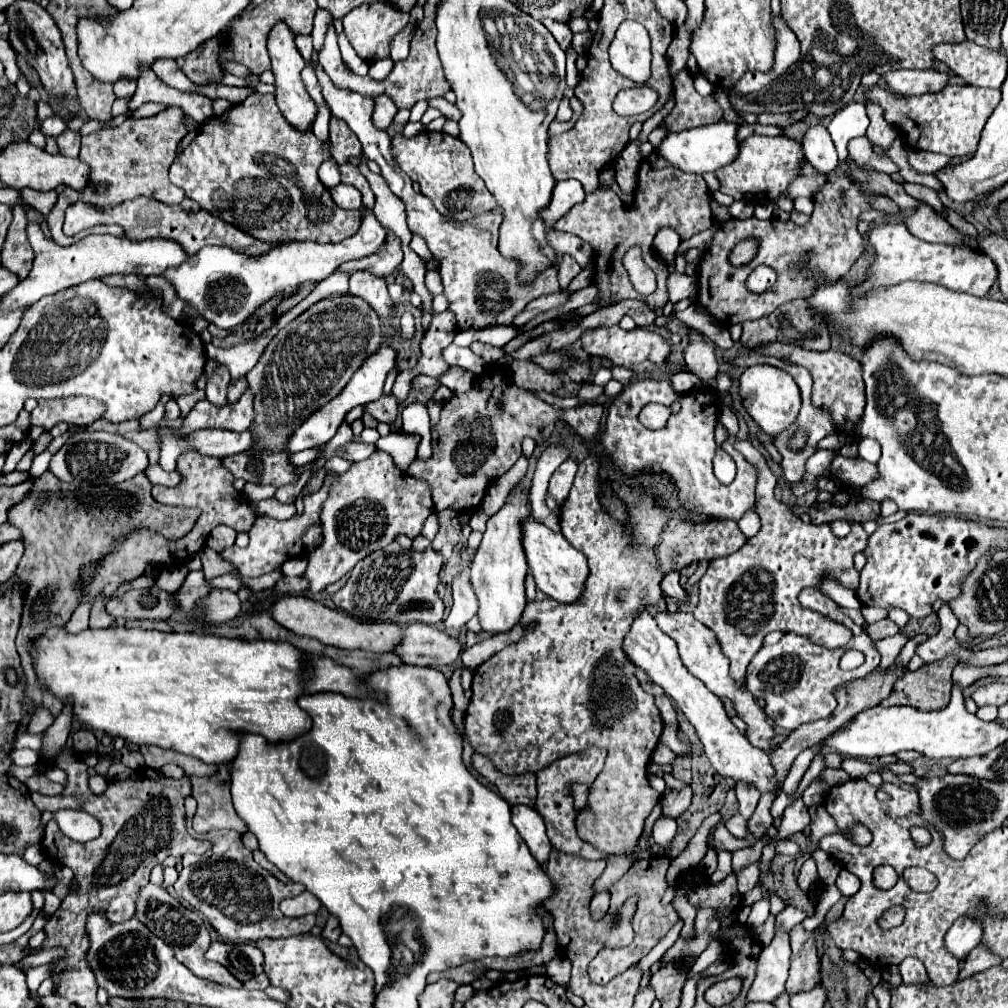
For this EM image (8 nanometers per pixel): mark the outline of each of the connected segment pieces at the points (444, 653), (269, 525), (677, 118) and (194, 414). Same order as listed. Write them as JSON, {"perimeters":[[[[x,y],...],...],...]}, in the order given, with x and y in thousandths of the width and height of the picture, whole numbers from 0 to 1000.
{"perimeters":[[[[407,619],[401,623],[399,643],[393,649],[411,661],[442,661],[450,659],[454,649],[458,647],[458,639],[450,629],[437,625],[425,619]]],[[[325,468],[323,470],[323,476],[321,476],[321,482],[315,486],[315,490],[310,490],[306,494],[301,494],[302,508],[300,512],[292,512],[290,516],[274,516],[274,514],[268,514],[268,512],[256,512],[250,526],[248,526],[248,540],[246,544],[236,544],[236,542],[230,542],[226,546],[220,548],[220,552],[230,558],[236,567],[240,571],[260,571],[264,567],[270,567],[274,565],[280,558],[292,554],[292,552],[298,552],[302,548],[302,542],[300,542],[300,530],[302,526],[308,522],[308,520],[315,520],[317,514],[315,514],[315,506],[319,502],[319,498],[323,496],[323,482],[327,482],[327,478],[333,474],[331,468]]],[[[679,67],[669,77],[669,95],[671,105],[667,111],[655,121],[657,127],[661,127],[663,133],[677,131],[681,127],[696,125],[698,121],[712,121],[716,119],[716,107],[708,99],[708,95],[694,95],[688,89],[687,73]]],[[[244,387],[244,391],[236,397],[236,403],[214,403],[206,399],[206,395],[194,399],[194,403],[183,415],[177,429],[183,433],[202,425],[242,429],[250,423],[250,419],[252,419],[252,389]]]]}

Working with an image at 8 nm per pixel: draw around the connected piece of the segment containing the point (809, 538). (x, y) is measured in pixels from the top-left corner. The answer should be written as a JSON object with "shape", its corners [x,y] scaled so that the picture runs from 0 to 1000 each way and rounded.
{"shape":[[[716,401],[712,415],[724,427],[722,438],[728,440],[728,444],[736,448],[740,456],[750,464],[750,508],[756,516],[756,526],[748,534],[740,536],[732,548],[704,556],[702,565],[694,575],[694,597],[688,605],[688,613],[700,619],[712,631],[716,645],[724,655],[724,671],[732,679],[738,679],[740,661],[754,645],[758,631],[766,625],[800,629],[806,637],[819,643],[831,643],[841,637],[843,627],[837,621],[815,613],[804,603],[796,603],[792,589],[798,583],[812,585],[817,571],[825,571],[837,583],[849,585],[851,567],[845,554],[849,548],[861,542],[861,530],[857,528],[855,520],[845,520],[843,530],[831,534],[825,530],[821,520],[808,522],[788,512],[778,498],[768,494],[770,472],[764,468],[758,452],[744,438],[730,437],[730,411]]]}

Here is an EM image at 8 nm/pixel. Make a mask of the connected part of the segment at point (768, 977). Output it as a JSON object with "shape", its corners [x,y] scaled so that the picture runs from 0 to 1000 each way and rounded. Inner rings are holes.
{"shape":[[[772,921],[764,938],[756,940],[752,948],[750,970],[740,988],[742,993],[766,994],[779,983],[785,945],[782,923]]]}

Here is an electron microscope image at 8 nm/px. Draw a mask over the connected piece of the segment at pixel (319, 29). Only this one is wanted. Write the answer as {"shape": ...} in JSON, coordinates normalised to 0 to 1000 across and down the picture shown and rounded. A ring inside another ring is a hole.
{"shape":[[[315,10],[313,18],[312,18],[312,30],[310,30],[310,38],[312,38],[312,50],[317,52],[321,46],[321,34],[325,30],[325,26],[329,24],[329,16],[323,10]]]}

